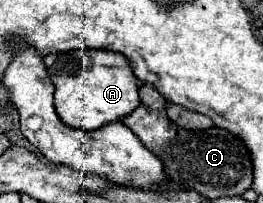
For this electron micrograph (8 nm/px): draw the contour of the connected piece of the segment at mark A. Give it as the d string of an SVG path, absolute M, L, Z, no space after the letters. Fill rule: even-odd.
M80 49L60 53L56 57L54 67L50 67L48 75L56 89L54 91L56 113L70 127L78 127L84 131L104 127L112 121L120 121L124 115L132 113L140 103L138 101L140 81L132 75L128 61L112 51Z

